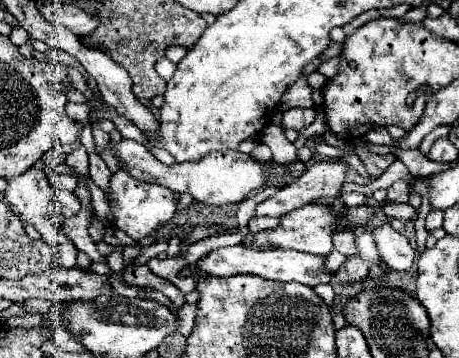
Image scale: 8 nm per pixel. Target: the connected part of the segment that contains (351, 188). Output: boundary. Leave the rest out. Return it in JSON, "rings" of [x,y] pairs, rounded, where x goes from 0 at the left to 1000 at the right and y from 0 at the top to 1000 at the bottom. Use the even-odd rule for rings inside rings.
{"rings":[[[869,444],[861,447],[847,469],[813,508],[800,517],[782,517],[773,511],[749,511],[743,542],[754,536],[778,536],[800,547],[813,545],[819,531],[845,528],[863,503],[878,500],[893,520],[902,511],[908,492],[895,489],[887,466]]]}

